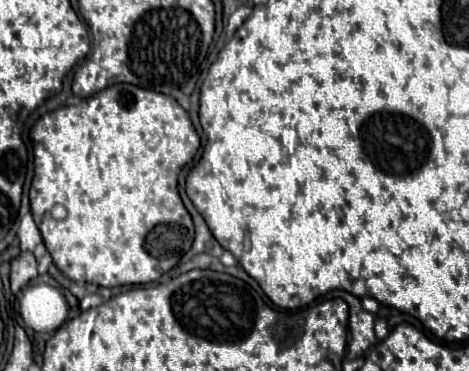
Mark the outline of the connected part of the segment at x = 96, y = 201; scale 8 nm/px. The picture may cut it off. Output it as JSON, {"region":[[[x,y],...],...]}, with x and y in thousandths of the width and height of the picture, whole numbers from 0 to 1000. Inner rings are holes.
{"region":[[[252,224],[239,235],[226,235],[222,245],[213,245],[209,256],[196,256],[192,267],[175,267],[166,283],[141,283],[128,288],[119,299],[98,305],[94,315],[85,315],[72,332],[72,364],[64,348],[64,375],[68,375],[68,407],[72,407],[72,482],[64,499],[64,563],[72,580],[72,596],[90,628],[94,660],[102,671],[102,682],[111,687],[115,714],[154,757],[162,763],[205,763],[209,774],[256,774],[256,768],[303,768],[303,763],[320,763],[328,752],[341,752],[354,730],[362,730],[384,693],[405,671],[409,644],[414,644],[414,606],[409,590],[401,580],[401,569],[392,563],[384,526],[380,526],[380,466],[384,456],[409,434],[414,412],[426,396],[426,369],[418,364],[401,305],[380,283],[375,267],[333,251],[333,245],[316,245],[303,235],[286,235],[273,224]],[[115,553],[136,553],[145,580],[132,596],[119,596],[107,569]]]}

